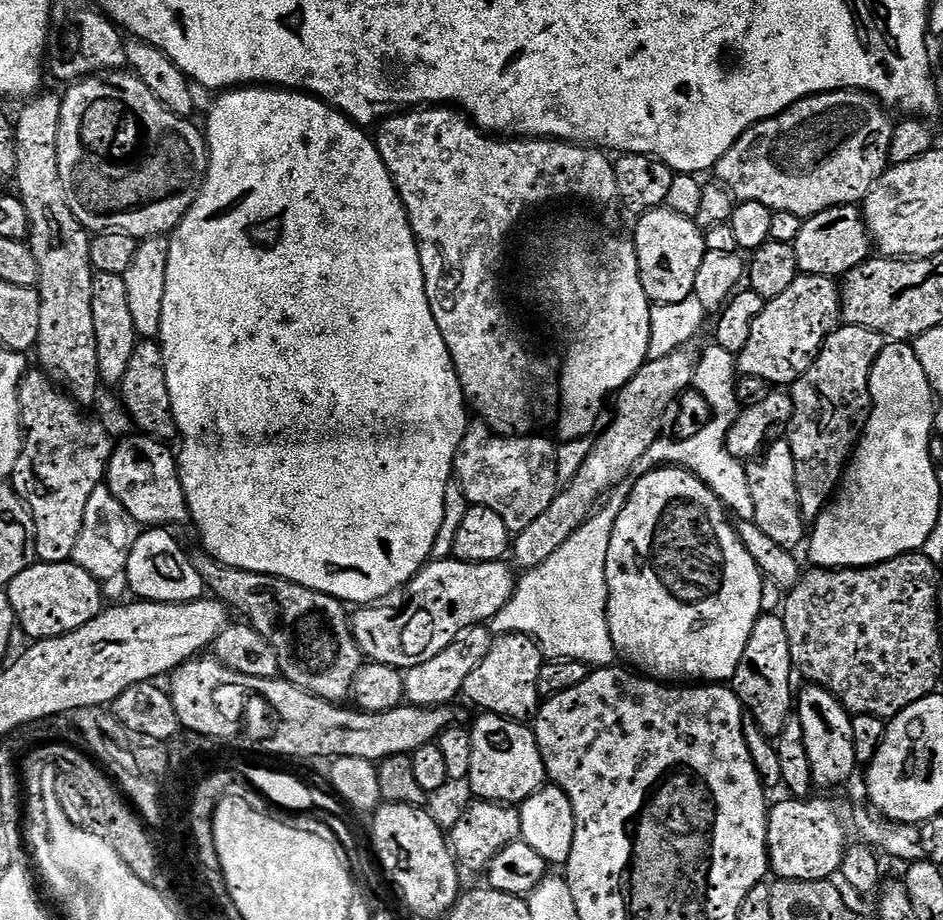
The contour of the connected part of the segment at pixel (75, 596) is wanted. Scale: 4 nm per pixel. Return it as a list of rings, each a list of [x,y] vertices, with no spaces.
[[[71,562],[67,564],[34,563],[18,578],[6,586],[8,601],[16,615],[19,631],[25,632],[29,641],[49,640],[86,626],[97,614],[104,611],[106,601],[101,581]]]

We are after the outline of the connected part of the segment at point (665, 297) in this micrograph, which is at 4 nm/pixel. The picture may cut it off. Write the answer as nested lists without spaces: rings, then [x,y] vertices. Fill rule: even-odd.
[[[667,206],[655,208],[635,221],[636,253],[640,281],[653,305],[686,302],[693,296],[698,268],[706,253],[704,233],[694,220],[682,214],[674,214]]]

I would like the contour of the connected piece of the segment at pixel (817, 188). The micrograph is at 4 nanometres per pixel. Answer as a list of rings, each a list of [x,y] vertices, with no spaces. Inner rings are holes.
[[[859,90],[821,92],[818,96],[808,96],[780,115],[743,132],[716,164],[715,179],[737,201],[762,203],[772,212],[789,212],[801,218],[843,204],[859,205],[890,167],[888,151],[894,120],[884,112],[887,112],[885,105],[876,97]]]

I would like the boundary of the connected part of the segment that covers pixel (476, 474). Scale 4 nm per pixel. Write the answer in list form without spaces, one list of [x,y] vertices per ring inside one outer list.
[[[472,422],[456,451],[454,480],[462,486],[469,505],[494,510],[514,534],[543,514],[562,484],[556,469],[557,445],[536,435],[501,436],[483,422]]]

